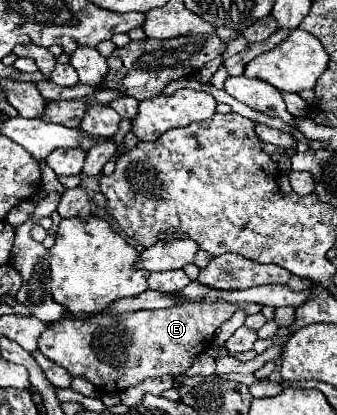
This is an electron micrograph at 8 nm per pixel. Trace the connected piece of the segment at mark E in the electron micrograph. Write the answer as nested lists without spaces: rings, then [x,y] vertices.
[[[186,303],[124,315],[94,315],[86,317],[86,321],[64,319],[50,325],[38,337],[38,349],[50,361],[62,365],[72,377],[86,377],[102,393],[120,393],[148,377],[182,375],[210,347],[214,331],[234,311],[230,303]]]

